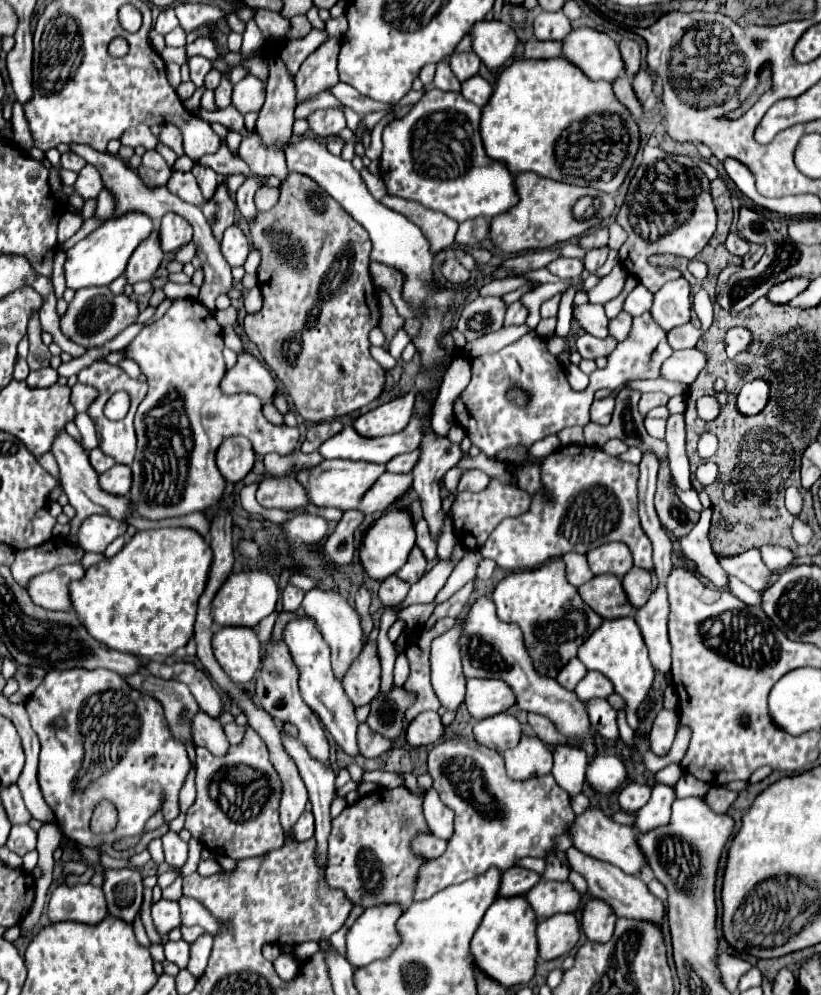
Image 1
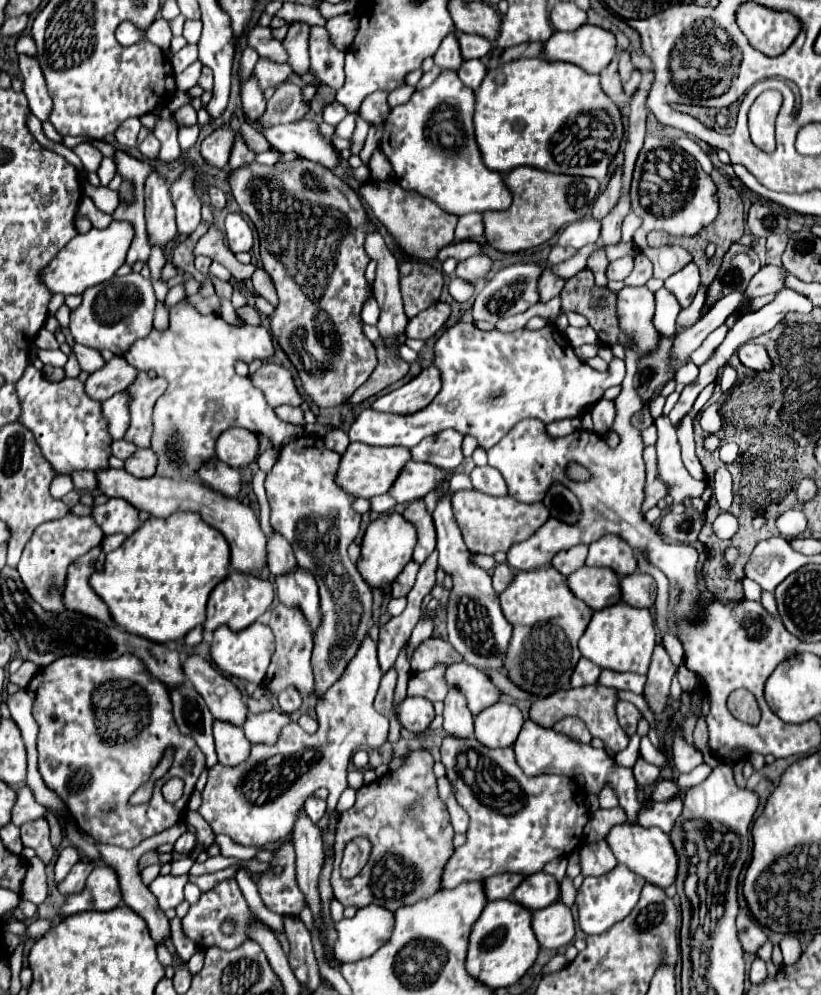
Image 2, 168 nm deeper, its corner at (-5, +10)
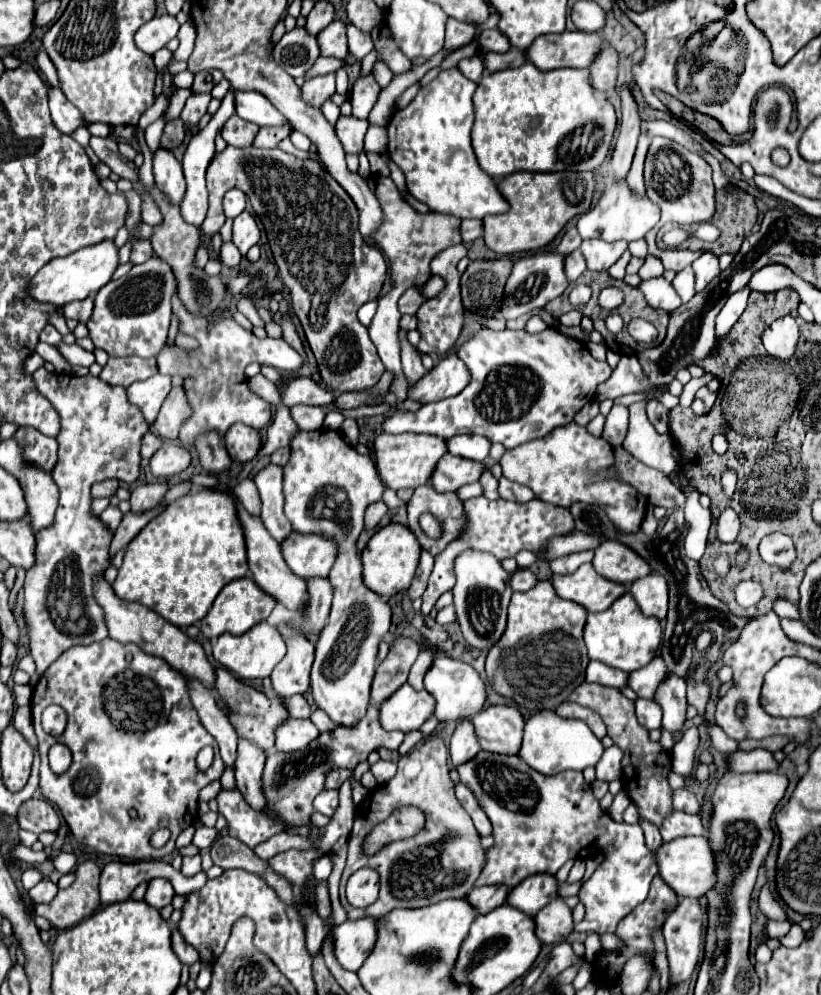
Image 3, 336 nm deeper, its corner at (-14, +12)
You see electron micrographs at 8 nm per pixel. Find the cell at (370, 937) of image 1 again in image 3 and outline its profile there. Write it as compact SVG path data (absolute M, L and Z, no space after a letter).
M376 918L346 920L334 928L334 954L342 968L356 972L376 942Z

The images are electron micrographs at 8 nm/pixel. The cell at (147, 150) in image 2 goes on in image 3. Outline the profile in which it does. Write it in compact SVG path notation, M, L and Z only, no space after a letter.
M172 120L166 124L164 128L164 134L162 134L162 140L160 140L160 146L166 146L166 150L174 150L176 146L182 144L184 140L184 128L182 128L182 120Z

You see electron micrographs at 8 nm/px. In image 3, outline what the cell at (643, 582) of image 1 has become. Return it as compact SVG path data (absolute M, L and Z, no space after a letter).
M650 572L648 576L636 580L628 590L638 602L640 610L658 620L666 618L668 612L668 584L664 576Z

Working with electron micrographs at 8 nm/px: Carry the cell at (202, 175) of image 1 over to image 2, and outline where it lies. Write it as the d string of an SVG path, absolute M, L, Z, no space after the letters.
M221 126L217 128L213 134L209 134L203 142L201 142L201 156L207 164L217 166L217 168L225 168L229 162L229 154L233 148L233 140L235 140L235 132L229 126Z

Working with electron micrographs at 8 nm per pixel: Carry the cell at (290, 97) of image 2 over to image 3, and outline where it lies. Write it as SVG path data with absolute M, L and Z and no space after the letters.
M334 72L326 74L326 76L316 76L312 80L306 80L304 86L300 88L300 92L302 92L302 100L306 104L314 104L314 108L320 108L336 92Z

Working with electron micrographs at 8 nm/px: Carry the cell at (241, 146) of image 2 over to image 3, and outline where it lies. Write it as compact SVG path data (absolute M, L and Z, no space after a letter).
M280 126L280 128L260 128L256 138L254 138L254 148L276 148L276 144L290 136L290 128L288 126Z

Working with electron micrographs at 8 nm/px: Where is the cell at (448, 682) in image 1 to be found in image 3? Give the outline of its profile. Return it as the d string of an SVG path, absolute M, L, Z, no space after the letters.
M460 720L452 740L450 740L450 758L452 758L452 766L456 768L462 762L468 762L472 756L476 756L480 752L480 744L476 740L476 732L474 732L474 724L470 720Z

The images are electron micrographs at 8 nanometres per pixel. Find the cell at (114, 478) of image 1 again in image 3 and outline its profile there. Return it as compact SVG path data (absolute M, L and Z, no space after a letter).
M164 442L164 446L150 458L150 472L158 478L168 478L186 470L188 464L190 464L188 448L174 442Z

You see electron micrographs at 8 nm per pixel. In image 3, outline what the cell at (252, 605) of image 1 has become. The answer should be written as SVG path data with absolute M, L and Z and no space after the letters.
M240 578L240 580L234 580L232 584L226 584L220 590L220 596L214 600L208 616L204 616L204 620L200 622L200 630L206 638L218 638L224 632L240 636L248 632L252 626L264 622L274 610L274 606L276 606L276 600L270 594L266 594L252 578Z

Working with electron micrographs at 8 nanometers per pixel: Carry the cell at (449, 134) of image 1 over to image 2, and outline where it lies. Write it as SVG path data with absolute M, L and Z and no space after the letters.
M443 70L429 88L417 90L407 104L395 106L389 112L379 142L403 190L413 190L455 216L507 210L511 206L511 194L507 186L503 186L503 176L491 174L491 170L479 162L479 148L475 146L471 122L473 110L473 92L459 80L457 72Z

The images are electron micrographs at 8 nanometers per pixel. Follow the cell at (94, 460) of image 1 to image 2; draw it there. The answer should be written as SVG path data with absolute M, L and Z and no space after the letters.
M115 440L113 442L113 456L121 458L121 460L127 460L135 450L137 450L137 446L133 442L127 442L127 440Z

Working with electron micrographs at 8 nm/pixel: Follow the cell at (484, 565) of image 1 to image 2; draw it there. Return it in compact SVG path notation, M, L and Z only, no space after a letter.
M497 564L495 570L493 570L493 588L501 594L513 580L513 572L509 568L509 564Z

